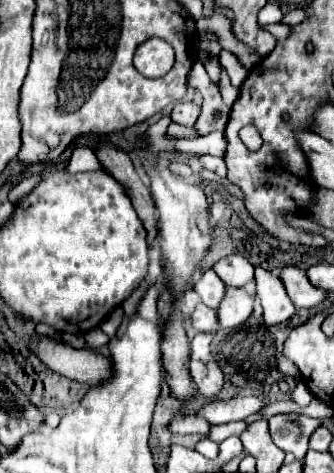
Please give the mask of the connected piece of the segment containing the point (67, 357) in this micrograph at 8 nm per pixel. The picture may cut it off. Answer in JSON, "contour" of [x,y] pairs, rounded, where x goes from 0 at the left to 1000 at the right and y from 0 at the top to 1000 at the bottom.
{"contour":[[[114,712],[96,746],[114,751],[114,759],[150,776],[156,784],[246,805],[246,810],[275,810],[293,814],[323,801],[323,767],[329,759],[257,738],[216,738],[198,725],[174,725],[162,717]]]}

